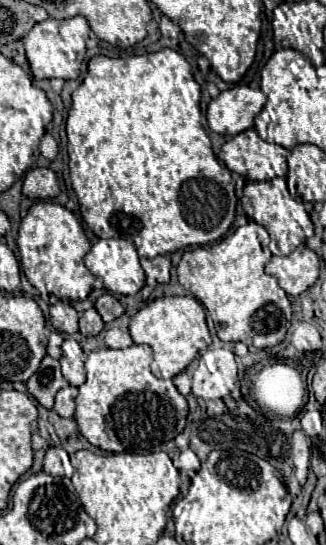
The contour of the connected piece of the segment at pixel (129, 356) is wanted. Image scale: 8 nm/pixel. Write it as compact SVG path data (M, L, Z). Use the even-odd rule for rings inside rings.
M131 344L123 350L101 348L87 354L87 382L79 388L75 420L79 432L93 446L107 452L149 454L185 428L187 400L171 380L161 380L151 374L151 360L151 348L145 344Z

